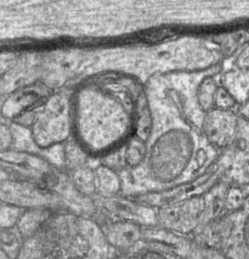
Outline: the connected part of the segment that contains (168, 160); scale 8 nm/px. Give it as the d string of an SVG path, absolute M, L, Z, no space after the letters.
M231 60L214 64L200 71L174 71L169 73L155 73L145 84L145 94L148 108L151 114L152 126L148 139L144 142L146 154L142 161L136 166L129 166L115 171L120 178L120 195L125 198L135 197L149 193L161 192L172 189L180 184L192 182L200 177L216 161L220 150L209 141L203 130L206 113L201 107L198 99L199 87L207 77L217 78L223 74Z

